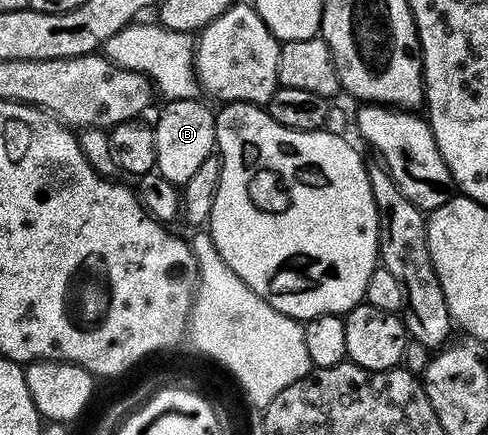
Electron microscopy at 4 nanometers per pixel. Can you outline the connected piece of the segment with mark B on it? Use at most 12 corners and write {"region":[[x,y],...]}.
{"region":[[165,102],[156,170],[183,185],[216,151],[213,108]]}

